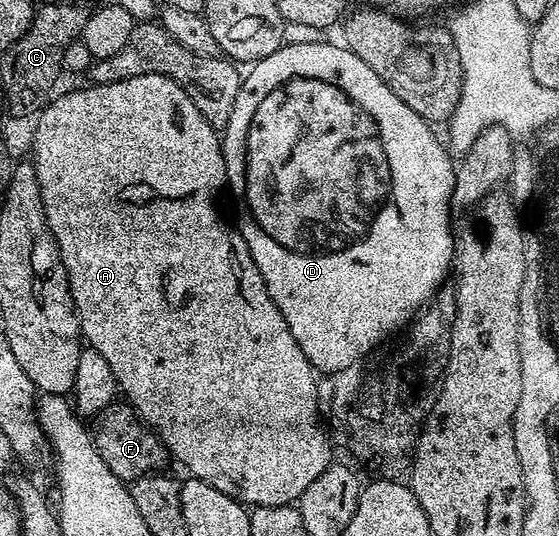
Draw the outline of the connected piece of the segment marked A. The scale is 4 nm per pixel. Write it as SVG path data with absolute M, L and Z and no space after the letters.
M159 74L132 76L132 80L108 84L86 84L83 90L70 90L59 98L58 95L51 97L36 121L32 155L36 180L40 184L48 228L60 248L64 272L68 272L68 284L85 345L104 356L108 368L112 368L112 376L118 381L119 391L123 395L126 393L125 401L158 435L169 457L173 461L175 458L189 477L204 480L204 484L212 484L212 488L220 488L224 496L232 496L250 508L297 503L304 488L332 465L330 442L318 413L319 379L308 356L300 352L300 344L296 344L292 332L288 332L280 308L276 308L272 296L268 296L264 276L260 276L260 268L256 268L242 233L231 223L229 226L218 211L218 193L226 186L226 165L219 131L200 116L200 108L192 104L188 92L184 92L176 80Z

